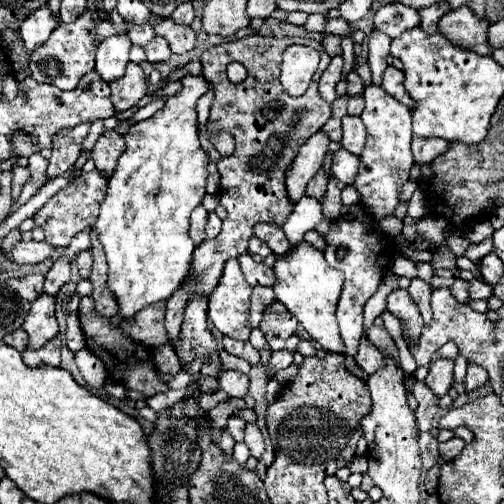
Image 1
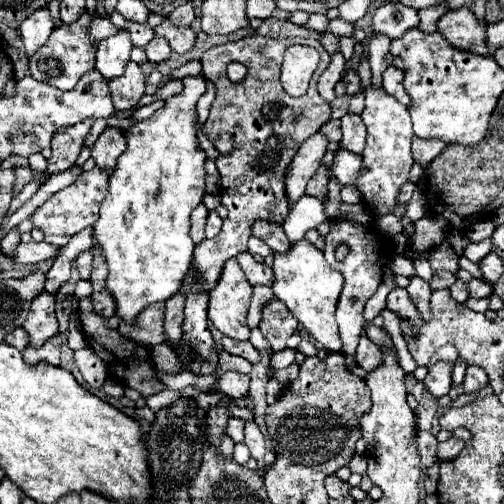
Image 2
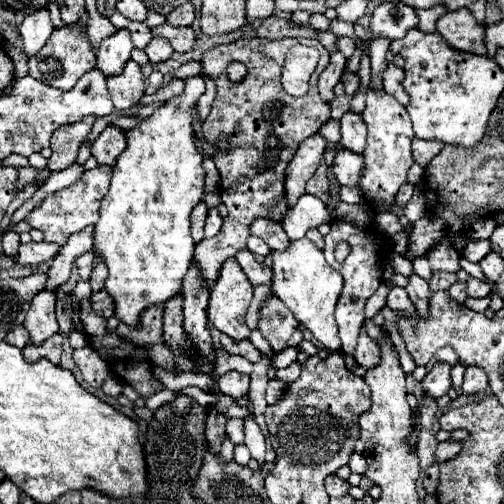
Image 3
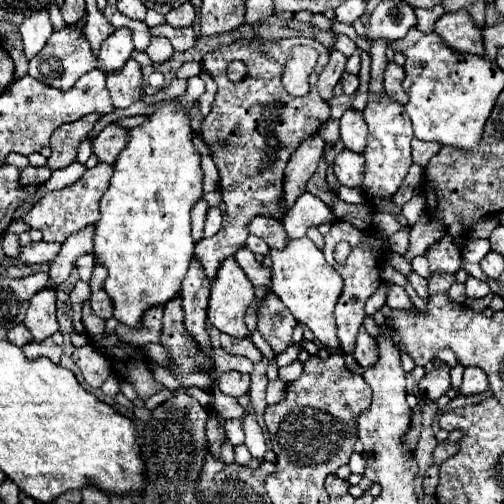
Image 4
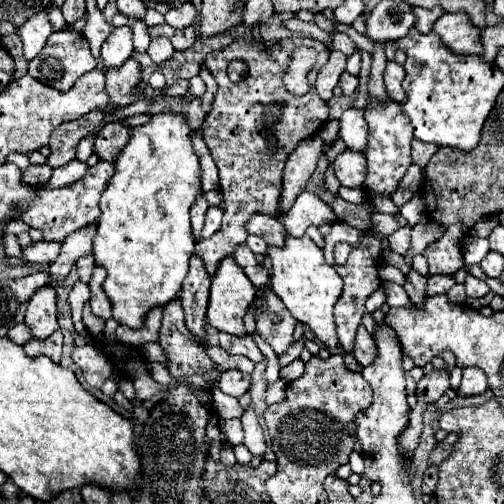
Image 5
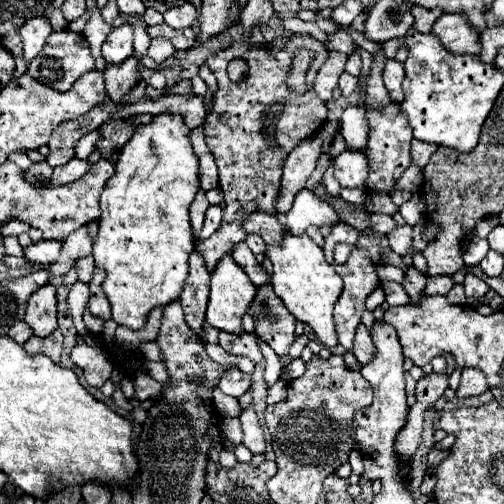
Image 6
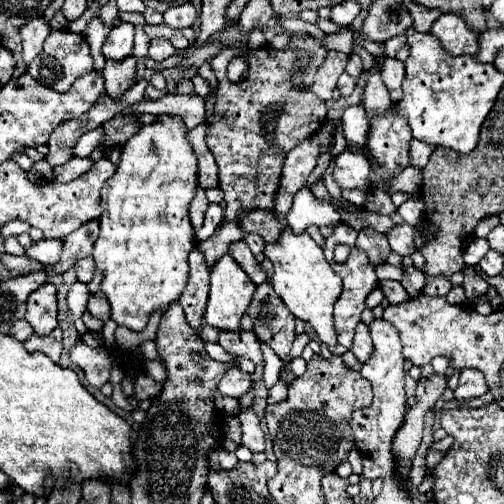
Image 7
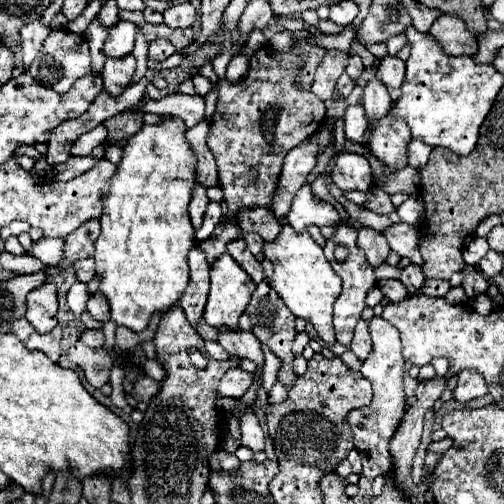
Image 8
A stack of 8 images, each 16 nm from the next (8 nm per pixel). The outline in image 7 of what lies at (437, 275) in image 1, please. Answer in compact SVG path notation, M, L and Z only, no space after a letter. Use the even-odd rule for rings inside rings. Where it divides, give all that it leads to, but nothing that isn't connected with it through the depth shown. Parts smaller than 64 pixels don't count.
M428 278L428 284L422 288L426 296L446 296L452 288L448 278Z

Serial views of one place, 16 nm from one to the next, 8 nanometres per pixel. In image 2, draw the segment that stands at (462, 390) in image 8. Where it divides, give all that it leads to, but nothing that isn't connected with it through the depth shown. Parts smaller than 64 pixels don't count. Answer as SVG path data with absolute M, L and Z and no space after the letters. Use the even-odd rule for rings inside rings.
M468 366L466 368L466 376L464 376L464 394L472 394L472 392L478 392L482 388L488 386L488 376L486 372L480 368L480 366Z

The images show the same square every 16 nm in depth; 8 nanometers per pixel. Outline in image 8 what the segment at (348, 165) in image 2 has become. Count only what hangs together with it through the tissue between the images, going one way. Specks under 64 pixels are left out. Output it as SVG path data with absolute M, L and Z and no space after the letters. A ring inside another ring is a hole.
M340 154L332 166L330 176L340 192L370 190L372 186L372 168L362 154Z

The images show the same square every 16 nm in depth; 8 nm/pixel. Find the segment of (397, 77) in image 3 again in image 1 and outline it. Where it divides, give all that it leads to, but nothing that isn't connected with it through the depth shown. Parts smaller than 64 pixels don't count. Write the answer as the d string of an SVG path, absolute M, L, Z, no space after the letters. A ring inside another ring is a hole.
M388 66L386 72L384 72L382 88L384 88L390 96L394 96L396 100L400 100L404 106L412 106L412 98L410 98L408 92L404 90L402 80L404 80L402 70L398 70L398 68L394 68L394 66Z

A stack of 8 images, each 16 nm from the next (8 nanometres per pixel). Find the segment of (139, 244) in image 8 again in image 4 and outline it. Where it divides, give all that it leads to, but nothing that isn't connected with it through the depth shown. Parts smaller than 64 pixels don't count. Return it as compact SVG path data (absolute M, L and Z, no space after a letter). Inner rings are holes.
M166 106L150 116L148 122L130 130L126 148L114 164L114 176L100 200L100 220L94 236L94 256L98 264L106 266L108 278L104 290L114 304L114 318L130 328L140 328L148 308L166 304L176 298L182 280L188 272L194 254L194 240L190 234L190 208L202 196L202 168L200 156L192 144L192 128L186 112L176 112Z

